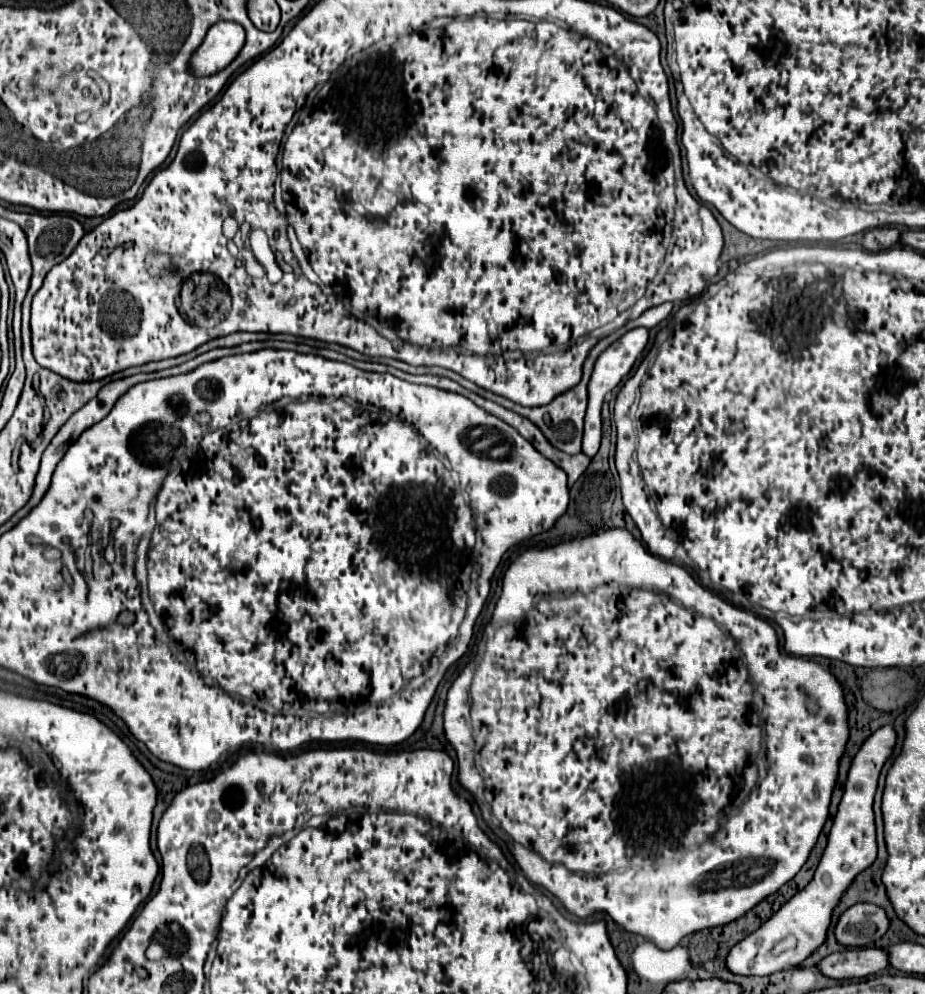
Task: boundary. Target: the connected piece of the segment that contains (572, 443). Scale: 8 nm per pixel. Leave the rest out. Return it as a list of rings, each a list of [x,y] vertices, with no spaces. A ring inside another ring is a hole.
[[[593,350],[593,354],[585,360],[585,372],[583,372],[583,378],[581,378],[581,382],[579,382],[575,388],[571,388],[569,392],[565,392],[565,394],[557,396],[551,404],[547,404],[547,406],[537,406],[537,408],[525,408],[525,406],[517,406],[515,402],[509,402],[507,398],[497,398],[497,394],[489,394],[487,390],[481,390],[479,386],[473,386],[473,382],[465,382],[465,378],[461,378],[459,374],[449,372],[449,374],[447,374],[447,378],[451,378],[451,380],[459,382],[461,386],[465,386],[465,388],[469,388],[469,390],[477,392],[479,396],[483,396],[483,398],[487,398],[487,400],[493,400],[493,402],[497,402],[497,404],[505,406],[507,410],[513,410],[513,412],[517,412],[517,414],[521,414],[521,416],[529,418],[535,426],[539,426],[539,428],[541,428],[541,432],[549,438],[549,442],[551,442],[553,446],[557,446],[559,450],[563,450],[563,452],[567,452],[567,454],[577,454],[577,452],[581,452],[583,418],[585,418],[585,410],[587,410],[587,384],[589,384],[589,378],[591,378],[591,374],[593,374],[591,370],[593,370],[593,364],[595,364],[595,362],[593,362],[593,358],[595,358],[595,350]]]

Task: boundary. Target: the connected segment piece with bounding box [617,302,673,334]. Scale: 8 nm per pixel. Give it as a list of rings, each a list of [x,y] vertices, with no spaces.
[[[671,302],[661,304],[661,306],[657,306],[657,308],[649,308],[645,314],[641,314],[641,318],[629,320],[629,322],[627,322],[623,328],[619,328],[617,332],[619,332],[619,334],[625,334],[625,332],[629,332],[631,328],[637,328],[637,326],[653,328],[653,326],[657,326],[661,320],[665,320],[665,318],[671,314],[671,310],[673,310],[673,304],[671,304]]]

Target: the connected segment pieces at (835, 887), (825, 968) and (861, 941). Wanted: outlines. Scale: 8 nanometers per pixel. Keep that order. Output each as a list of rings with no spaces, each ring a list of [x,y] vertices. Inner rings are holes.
[[[885,724],[877,732],[873,732],[853,758],[849,768],[849,776],[845,782],[845,794],[841,798],[837,816],[833,820],[833,828],[829,834],[827,848],[823,858],[815,870],[813,880],[797,892],[789,902],[785,902],[765,924],[761,924],[753,934],[735,944],[727,956],[727,968],[733,974],[755,974],[769,976],[773,972],[781,972],[785,968],[801,966],[821,944],[827,942],[827,932],[831,926],[831,916],[843,894],[851,886],[857,874],[869,868],[877,858],[877,840],[875,840],[875,818],[873,818],[873,798],[879,784],[879,774],[883,764],[891,758],[893,748],[897,744],[897,732],[893,724]],[[795,934],[799,944],[795,950],[783,952],[781,956],[771,956],[771,948],[781,942],[785,936]]]
[[[849,948],[819,962],[819,970],[829,978],[863,978],[889,968],[889,954],[883,948]]]
[[[863,902],[841,914],[835,926],[835,936],[843,946],[869,946],[879,942],[887,930],[887,912],[877,904]]]

